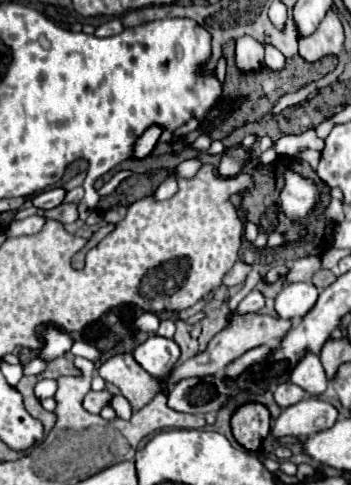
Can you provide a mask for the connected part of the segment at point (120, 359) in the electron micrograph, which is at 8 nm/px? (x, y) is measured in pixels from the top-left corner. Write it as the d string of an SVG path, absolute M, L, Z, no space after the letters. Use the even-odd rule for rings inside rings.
M116 354L108 358L98 368L98 374L106 382L118 386L122 396L128 398L134 410L146 406L154 398L154 394L160 392L160 384L138 366L132 354Z

